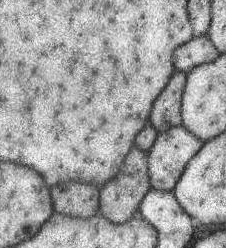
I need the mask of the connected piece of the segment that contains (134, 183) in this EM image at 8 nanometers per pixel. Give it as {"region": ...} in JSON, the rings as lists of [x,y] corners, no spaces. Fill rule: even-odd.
{"region":[[[131,146],[117,175],[98,190],[98,213],[114,224],[137,215],[143,196],[151,189],[147,166],[147,153]]]}

